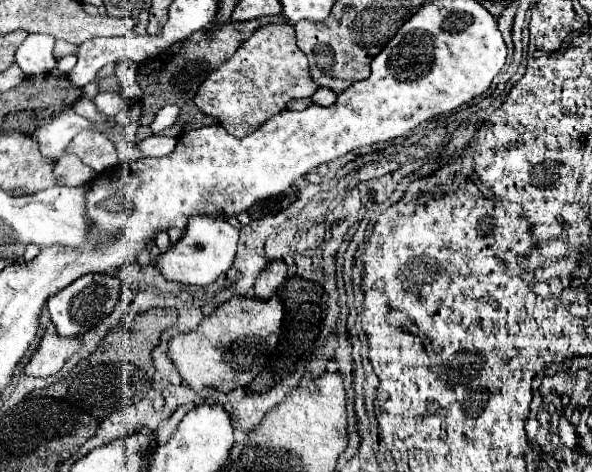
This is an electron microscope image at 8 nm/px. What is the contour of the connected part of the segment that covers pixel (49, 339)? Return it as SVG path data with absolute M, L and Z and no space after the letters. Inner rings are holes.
M49 324L39 348L31 356L31 360L25 366L27 376L51 376L61 370L61 366L75 354L81 346L79 338L61 338L55 332L55 326Z

